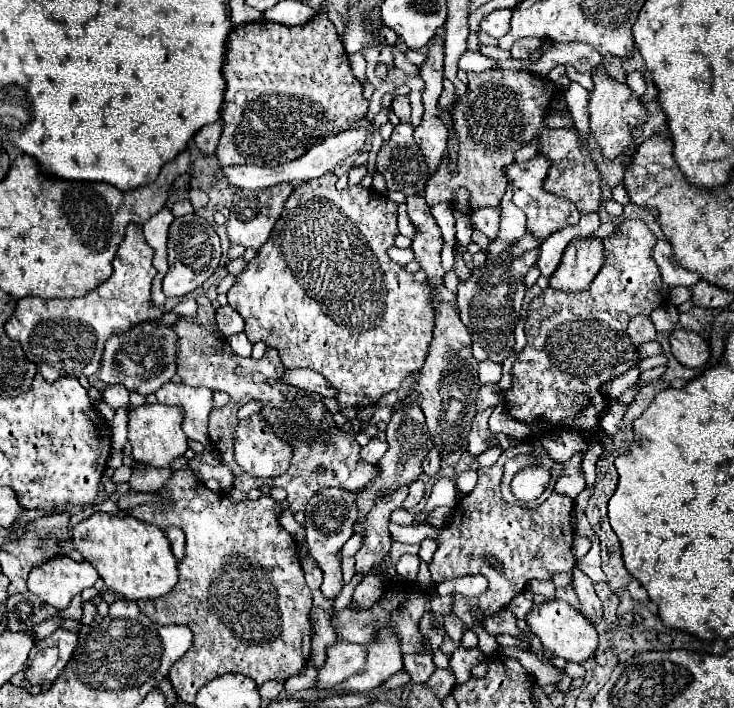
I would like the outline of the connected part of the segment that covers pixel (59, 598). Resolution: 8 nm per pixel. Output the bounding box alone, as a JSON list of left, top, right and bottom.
[28,555,100,609]

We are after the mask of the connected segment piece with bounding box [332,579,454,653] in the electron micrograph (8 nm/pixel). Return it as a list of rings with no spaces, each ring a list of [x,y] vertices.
[[[392,581],[384,587],[384,595],[378,603],[372,605],[370,611],[354,612],[349,608],[345,609],[338,615],[332,616],[332,625],[336,631],[338,640],[352,641],[352,643],[360,643],[366,645],[368,641],[372,643],[378,637],[380,629],[390,629],[396,633],[400,649],[404,653],[414,653],[420,651],[420,633],[418,633],[418,621],[426,611],[438,611],[442,615],[452,613],[452,595],[446,597],[430,597],[418,587],[418,583],[410,583],[410,581]]]

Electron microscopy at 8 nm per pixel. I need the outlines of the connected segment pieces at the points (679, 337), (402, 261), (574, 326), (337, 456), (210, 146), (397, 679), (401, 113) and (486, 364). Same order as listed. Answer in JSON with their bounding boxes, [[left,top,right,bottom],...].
[[670,329,710,367],[388,247,414,265],[504,219,666,459],[172,293,376,513],[194,119,222,153],[382,671,410,689],[394,95,412,123],[478,361,502,385]]

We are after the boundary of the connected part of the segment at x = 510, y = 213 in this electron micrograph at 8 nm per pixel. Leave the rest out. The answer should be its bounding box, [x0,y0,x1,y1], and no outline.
[488,187,526,255]

